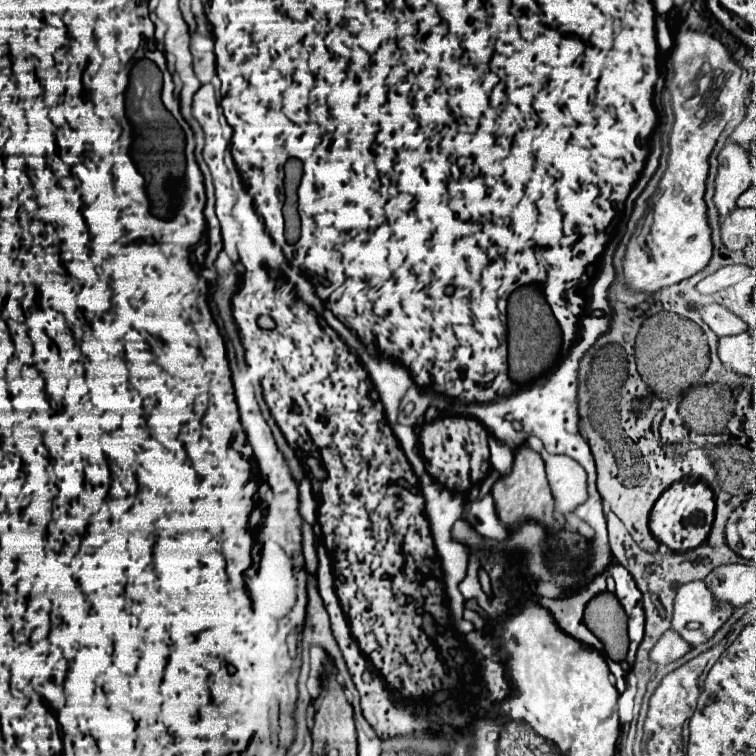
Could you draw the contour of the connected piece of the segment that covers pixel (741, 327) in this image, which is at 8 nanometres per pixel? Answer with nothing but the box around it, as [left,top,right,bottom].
[702,304,748,336]

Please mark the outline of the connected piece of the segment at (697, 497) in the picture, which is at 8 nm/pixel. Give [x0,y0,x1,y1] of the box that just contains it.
[650,478,714,552]

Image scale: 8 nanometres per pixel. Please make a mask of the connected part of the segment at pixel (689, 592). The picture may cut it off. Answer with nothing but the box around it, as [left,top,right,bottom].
[672,582,732,646]

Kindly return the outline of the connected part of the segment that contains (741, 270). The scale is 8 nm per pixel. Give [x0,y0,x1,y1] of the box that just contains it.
[696,264,750,294]

